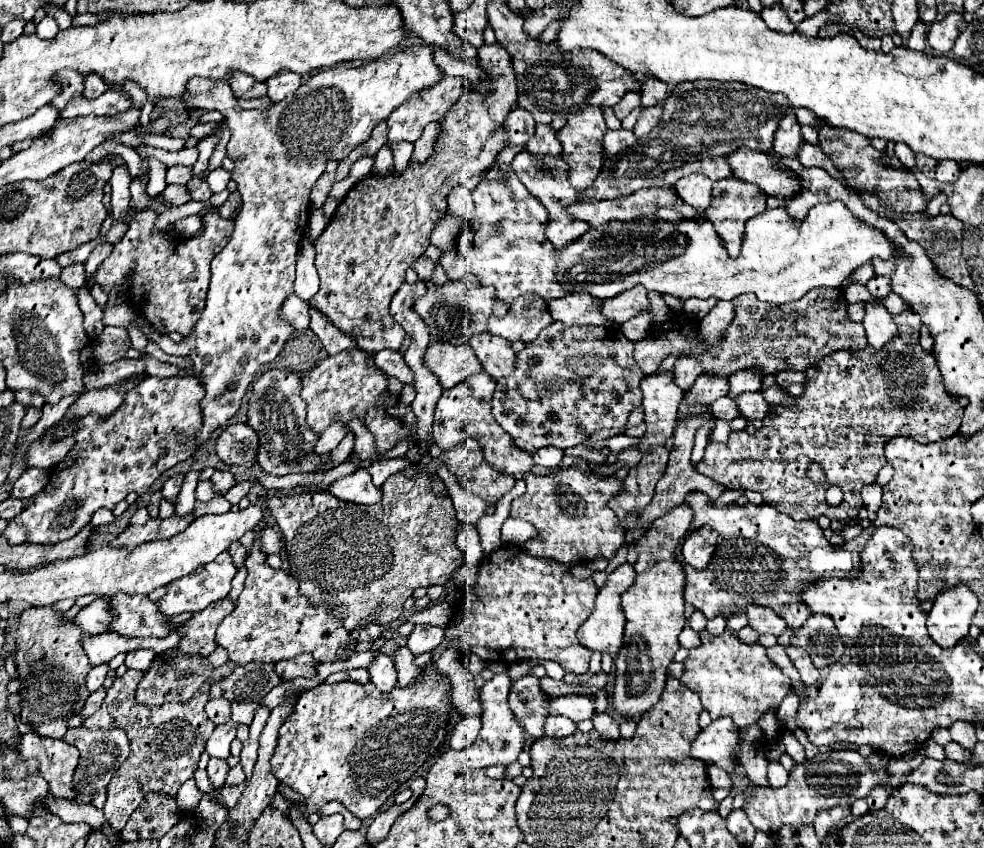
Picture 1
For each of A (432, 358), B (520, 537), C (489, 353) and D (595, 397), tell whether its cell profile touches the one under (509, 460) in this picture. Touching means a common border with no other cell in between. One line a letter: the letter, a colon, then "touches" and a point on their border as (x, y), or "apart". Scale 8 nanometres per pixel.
A: touches (463, 379)
B: apart
C: touches (489, 375)
D: touches (503, 426)

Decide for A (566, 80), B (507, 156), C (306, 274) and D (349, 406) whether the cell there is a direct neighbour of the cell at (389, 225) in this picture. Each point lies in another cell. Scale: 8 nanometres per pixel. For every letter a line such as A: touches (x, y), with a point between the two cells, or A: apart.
A: touches (512, 69)
B: touches (500, 151)
C: touches (317, 272)
D: touches (365, 350)

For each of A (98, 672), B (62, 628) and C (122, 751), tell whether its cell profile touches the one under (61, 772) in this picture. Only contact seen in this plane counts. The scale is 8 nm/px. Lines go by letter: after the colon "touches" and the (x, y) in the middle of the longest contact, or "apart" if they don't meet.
A: apart
B: touches (46, 736)
C: touches (76, 767)

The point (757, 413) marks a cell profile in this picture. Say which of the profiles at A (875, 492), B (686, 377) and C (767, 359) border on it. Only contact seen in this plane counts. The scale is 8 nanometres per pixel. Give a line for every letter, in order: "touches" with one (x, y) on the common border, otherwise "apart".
A: apart
B: apart
C: apart

